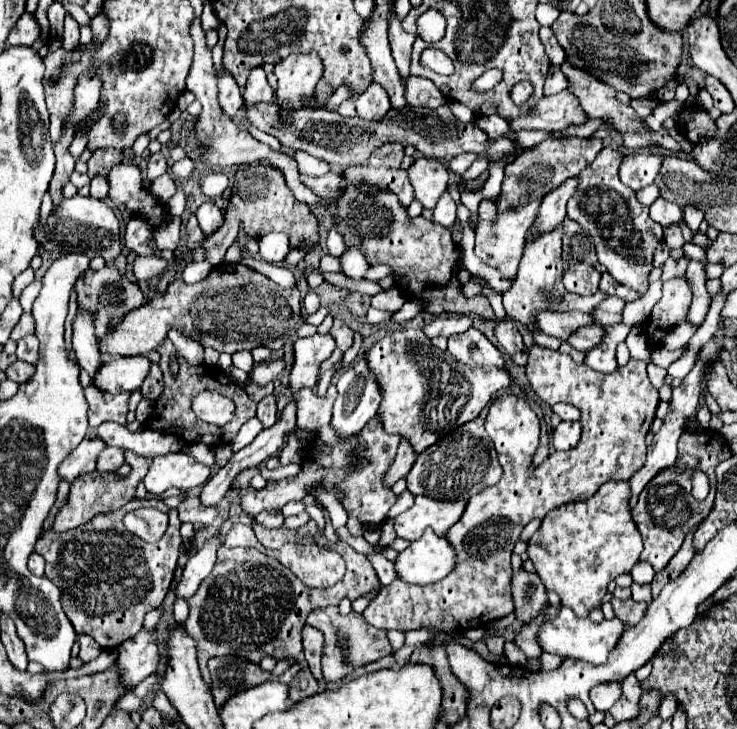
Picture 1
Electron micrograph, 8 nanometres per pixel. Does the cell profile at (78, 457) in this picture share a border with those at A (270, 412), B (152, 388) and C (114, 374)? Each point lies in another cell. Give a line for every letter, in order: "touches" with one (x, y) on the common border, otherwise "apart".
A: apart
B: apart
C: apart

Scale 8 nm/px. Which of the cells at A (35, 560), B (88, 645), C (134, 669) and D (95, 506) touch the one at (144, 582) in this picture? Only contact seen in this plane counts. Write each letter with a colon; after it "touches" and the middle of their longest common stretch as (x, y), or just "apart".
A: touches (43, 559)
B: touches (92, 638)
C: touches (128, 638)
D: touches (92, 517)

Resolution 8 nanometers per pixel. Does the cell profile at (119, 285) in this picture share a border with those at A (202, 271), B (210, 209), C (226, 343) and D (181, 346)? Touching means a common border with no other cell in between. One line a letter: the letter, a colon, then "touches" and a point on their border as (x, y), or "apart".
A: apart
B: apart
C: touches (121, 318)
D: apart

